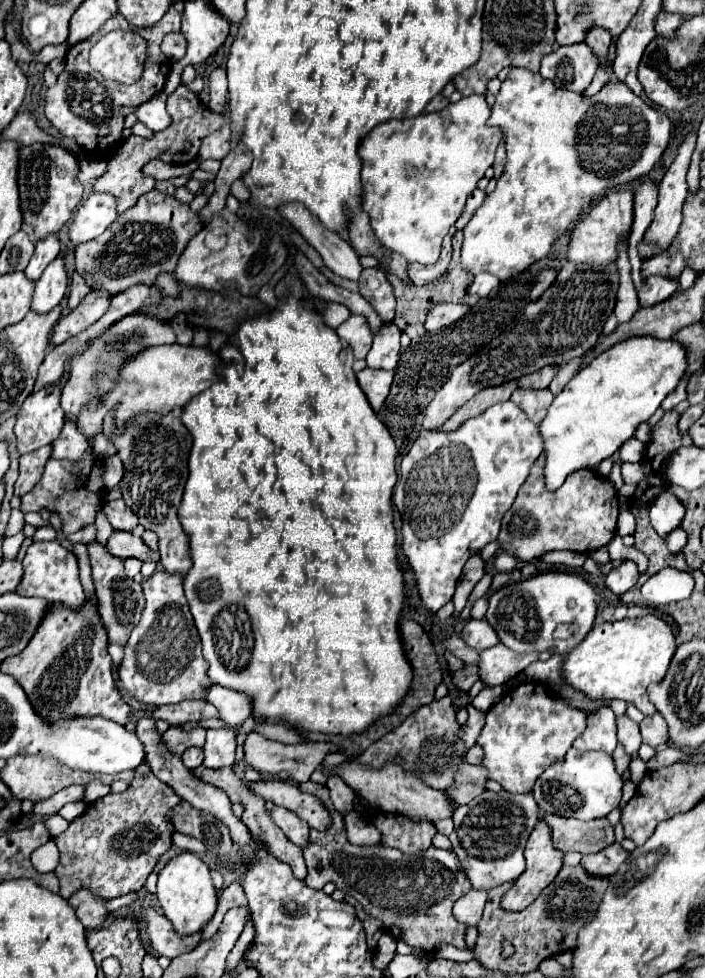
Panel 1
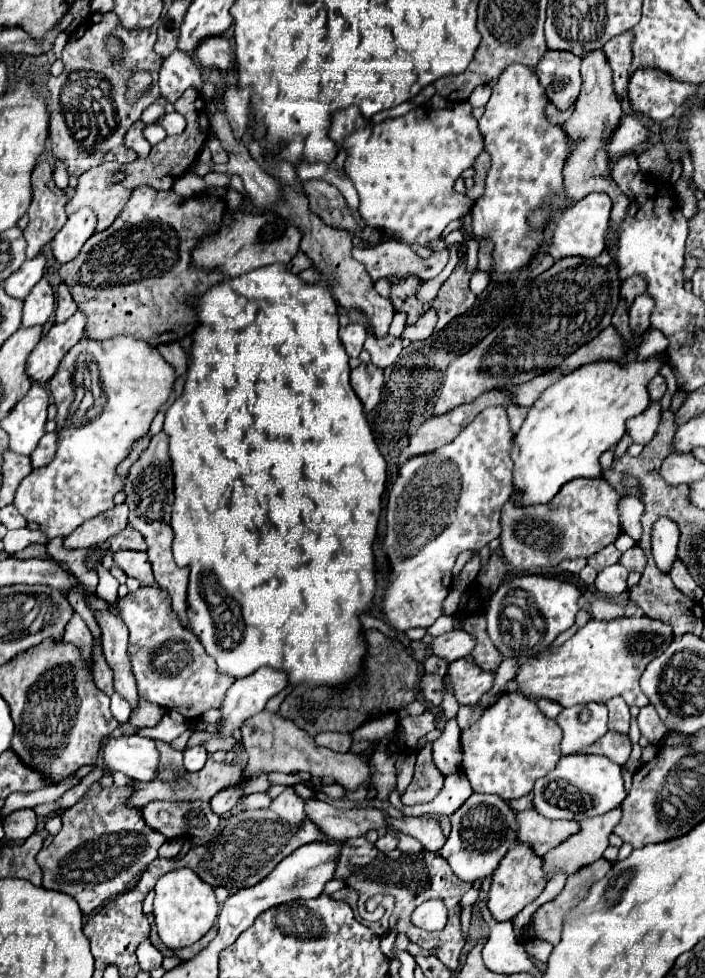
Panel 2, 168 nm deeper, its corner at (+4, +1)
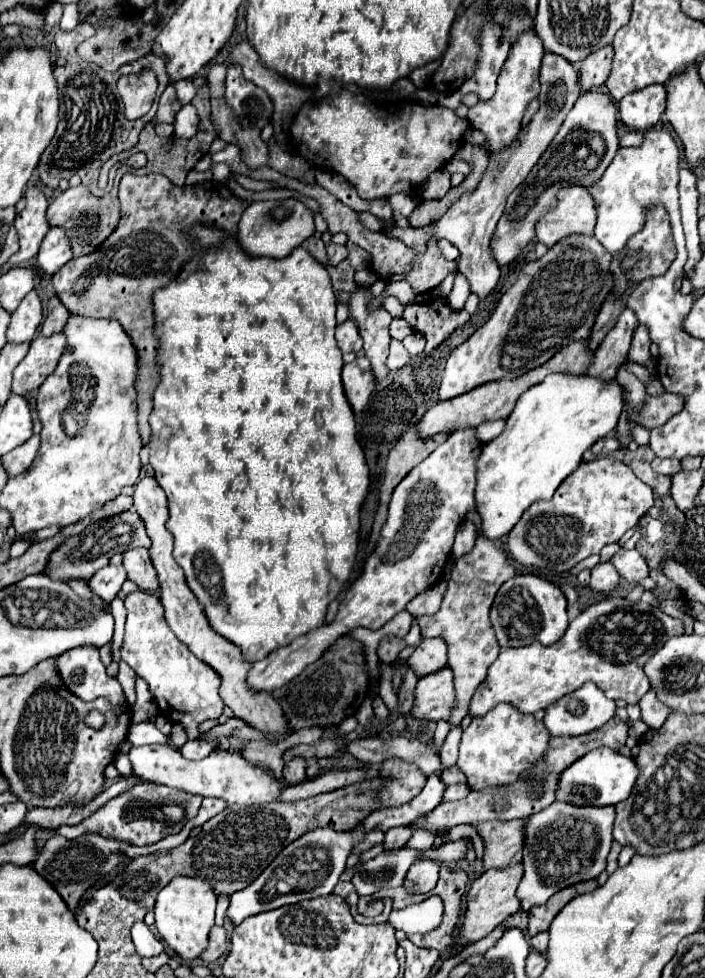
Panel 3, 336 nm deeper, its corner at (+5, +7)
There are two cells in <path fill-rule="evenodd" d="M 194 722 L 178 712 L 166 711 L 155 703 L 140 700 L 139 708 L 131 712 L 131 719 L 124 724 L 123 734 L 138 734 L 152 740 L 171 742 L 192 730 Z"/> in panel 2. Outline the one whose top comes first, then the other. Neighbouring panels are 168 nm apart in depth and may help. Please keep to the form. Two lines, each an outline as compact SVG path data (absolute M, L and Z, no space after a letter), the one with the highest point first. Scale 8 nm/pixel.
M140 700L139 708L131 712L131 719L124 724L123 734L135 734L139 728L151 728L162 719L166 710L155 703Z
M166 711L155 727L139 728L135 730L135 734L152 740L171 742L177 739L177 737L180 737L182 733L192 730L194 722L195 721L181 716L178 712Z

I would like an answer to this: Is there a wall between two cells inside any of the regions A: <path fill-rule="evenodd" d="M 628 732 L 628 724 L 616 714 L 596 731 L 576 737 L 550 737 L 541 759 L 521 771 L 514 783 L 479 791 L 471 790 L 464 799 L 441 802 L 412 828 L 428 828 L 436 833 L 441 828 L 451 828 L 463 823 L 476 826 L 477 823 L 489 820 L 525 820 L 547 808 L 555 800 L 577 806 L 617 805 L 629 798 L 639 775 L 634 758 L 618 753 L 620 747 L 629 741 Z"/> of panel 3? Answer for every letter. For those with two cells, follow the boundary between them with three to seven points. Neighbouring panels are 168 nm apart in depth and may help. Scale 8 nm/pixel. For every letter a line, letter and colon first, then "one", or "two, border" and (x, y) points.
A: two, border (617, 751), (609, 746), (599, 746), (575, 760), (560, 775), (555, 791), (556, 799)

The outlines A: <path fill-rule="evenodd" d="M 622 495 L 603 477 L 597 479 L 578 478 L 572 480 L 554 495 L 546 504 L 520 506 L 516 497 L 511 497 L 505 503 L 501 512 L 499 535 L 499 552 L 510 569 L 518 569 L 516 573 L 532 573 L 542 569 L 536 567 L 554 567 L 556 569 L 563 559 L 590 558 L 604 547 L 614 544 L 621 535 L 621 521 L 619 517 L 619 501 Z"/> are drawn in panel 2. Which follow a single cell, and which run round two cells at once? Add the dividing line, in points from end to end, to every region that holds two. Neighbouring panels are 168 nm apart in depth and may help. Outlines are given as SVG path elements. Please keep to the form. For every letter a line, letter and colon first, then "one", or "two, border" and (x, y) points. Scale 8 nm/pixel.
A: one

